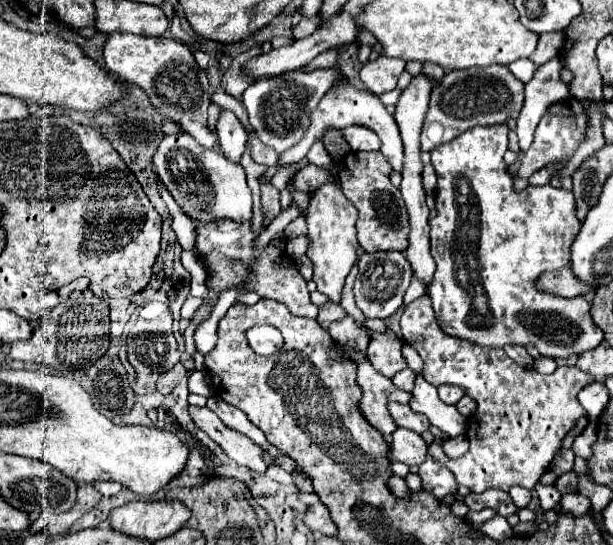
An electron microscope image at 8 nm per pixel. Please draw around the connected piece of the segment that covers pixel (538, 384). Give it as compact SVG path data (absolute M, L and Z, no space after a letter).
M427 295L405 307L401 331L403 339L423 359L423 377L431 385L461 385L467 389L467 395L477 401L477 411L469 417L467 429L467 439L471 443L469 451L459 459L445 457L457 485L465 485L473 493L483 493L491 487L509 491L513 485L533 489L561 449L567 431L585 415L585 409L577 401L577 393L595 381L595 377L567 365L557 367L553 375L541 375L535 369L519 367L503 349L471 345L459 337L447 337L435 321Z

